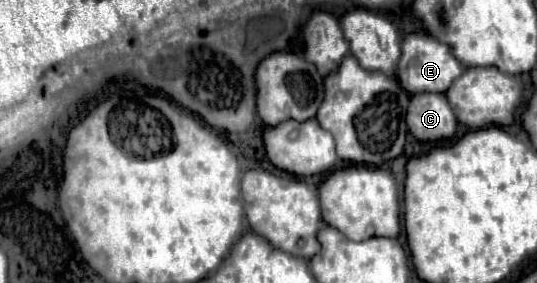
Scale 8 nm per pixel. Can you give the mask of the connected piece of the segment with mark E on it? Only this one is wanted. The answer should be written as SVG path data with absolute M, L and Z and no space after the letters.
M409 34L409 36L405 36L401 52L403 54L401 54L401 60L399 60L397 78L399 78L399 84L409 94L421 94L421 92L443 94L443 92L449 90L449 84L453 84L453 80L457 80L457 76L461 76L461 72L465 70L461 66L461 62L449 52L449 48L445 48L445 44L437 42L429 34Z

